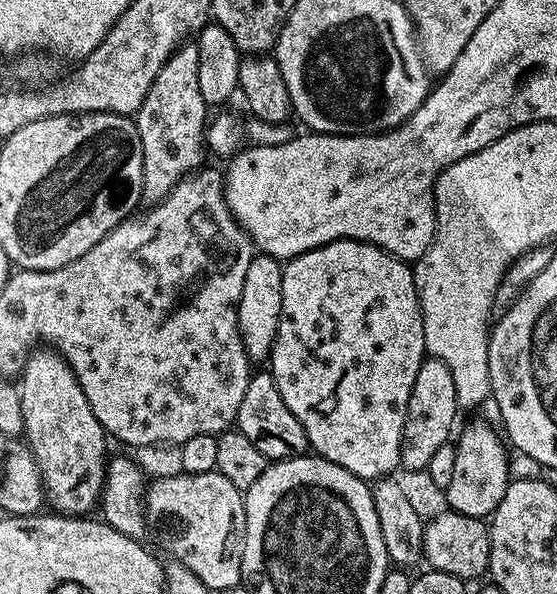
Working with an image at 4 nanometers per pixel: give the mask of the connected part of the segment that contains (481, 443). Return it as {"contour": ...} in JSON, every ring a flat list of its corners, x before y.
{"contour":[[479,421,468,423,458,442,456,438,456,464,452,468,452,484,448,484,445,497,447,507,457,514,485,519,493,515,494,509,500,504,506,487,512,481,512,473,510,474,510,462,506,459,508,446,503,435,499,431,498,435,489,421]]}

